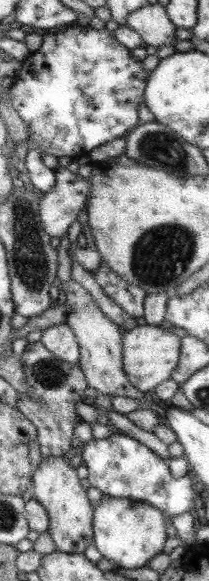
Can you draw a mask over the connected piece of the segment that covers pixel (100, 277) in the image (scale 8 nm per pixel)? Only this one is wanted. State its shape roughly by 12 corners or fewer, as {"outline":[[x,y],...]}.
{"outline":[[102,261],[91,275],[105,296],[134,320],[146,293],[126,284]]}

